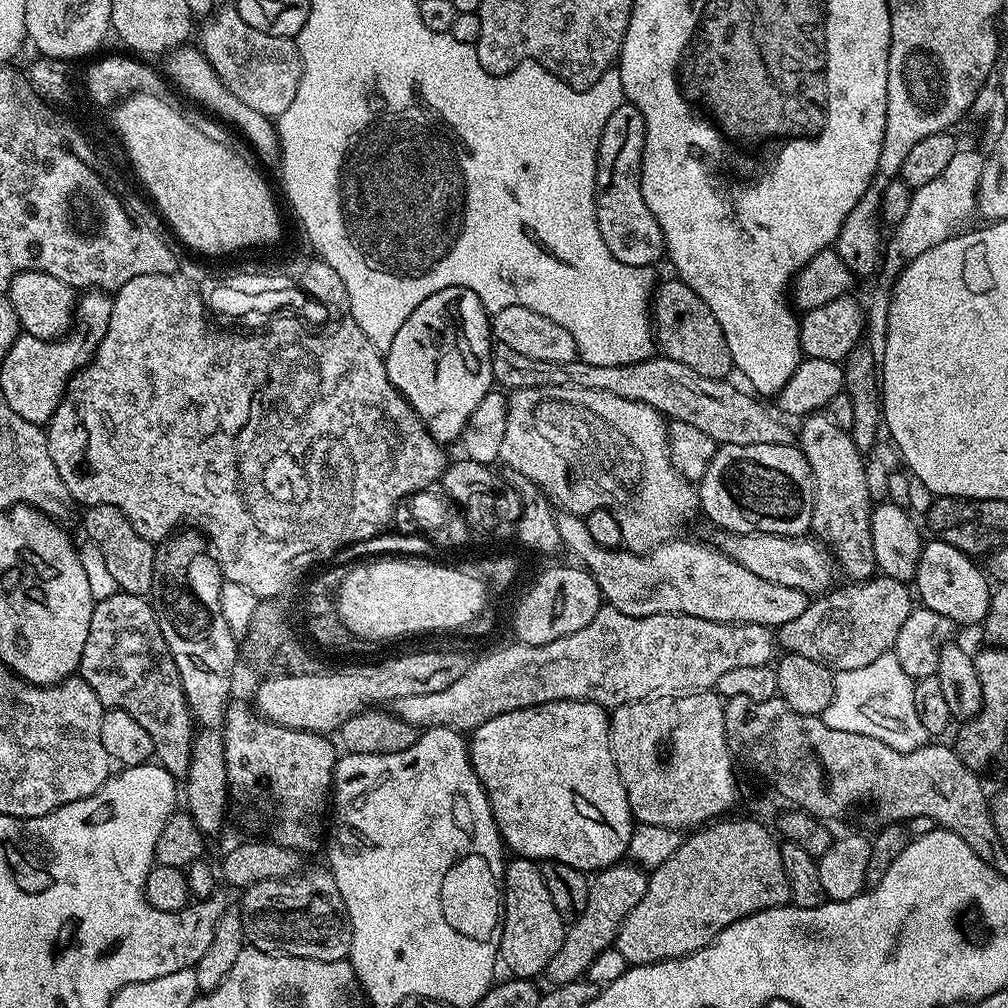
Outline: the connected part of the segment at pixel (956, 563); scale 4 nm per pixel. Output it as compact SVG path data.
M932 538L929 541L929 544L927 541L921 547L916 567L914 592L919 603L923 607L950 618L953 625L979 625L986 618L992 597L989 577L982 571L981 565L980 568L976 565L979 563L973 557L959 552L954 546L947 544L945 540Z

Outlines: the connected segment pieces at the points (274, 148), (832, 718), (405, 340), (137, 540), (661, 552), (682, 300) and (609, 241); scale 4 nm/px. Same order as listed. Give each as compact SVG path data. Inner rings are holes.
M180 46L167 57L168 72L172 80L192 100L197 100L204 108L217 112L228 124L233 124L246 139L252 143L252 148L264 160L275 161L280 154L280 140L276 137L276 125L269 117L263 116L258 110L252 110L246 106L236 95L222 82L222 78L210 66L210 62L204 57L199 47Z
M892 652L874 658L870 666L861 666L858 670L842 670L834 675L834 698L830 698L830 706L826 706L822 719L830 730L846 730L850 734L866 734L866 738L878 738L878 742L886 742L886 746L894 746L899 752L918 750L929 743L930 737L926 726L918 719L918 710L914 706L914 686L916 681L902 670L898 658Z
M450 286L446 290L438 290L438 294L430 294L430 298L426 298L422 302L422 306L418 306L418 310L414 310L414 314L410 314L410 318L406 318L406 322L402 322L402 326L398 326L398 334L394 334L394 342L390 342L390 350L384 356L384 365L386 366L386 374L390 378L390 382L394 387L408 399L408 405L416 411L420 416L420 421L428 427L433 437L439 444L445 446L451 445L451 440L459 441L464 435L464 426L470 414L474 414L474 410L478 406L478 402L482 402L482 398L486 398L488 392L493 391L494 381L492 378L492 345L494 337L492 335L492 326L490 323L490 313L482 306L482 302L478 298L478 294L474 294L474 290L463 288L463 286Z
M94 504L83 509L84 512L84 536L93 540L102 550L102 558L114 577L117 589L122 592L129 592L135 596L147 597L152 590L154 582L154 558L156 549L153 541L142 538L134 526L118 510L118 506L109 504Z
M561 511L556 517L560 543L569 548L577 556L579 563L592 575L594 582L600 587L600 595L607 607L622 610L622 614L631 616L653 616L659 612L670 612L673 616L693 616L706 618L723 624L764 624L773 630L781 624L792 621L802 615L810 603L809 593L794 590L790 586L778 586L774 582L766 582L766 578L758 578L758 574L750 574L746 566L738 566L725 552L708 544L695 544L692 540L677 538L667 540L658 545L653 552L638 553L620 548L603 548L594 542L590 530L586 530L583 518L573 512Z
M678 278L664 280L655 285L652 293L652 326L654 340L665 357L690 366L704 378L722 380L733 371L730 346L726 346L726 334L714 318L714 310Z
M620 104L614 114L606 122L600 139L600 149L596 155L596 221L602 234L602 242L618 258L618 262L626 262L626 266L642 266L652 268L661 259L665 259L664 235L658 226L658 218L650 214L650 206L646 206L646 198L642 198L640 171L642 170L642 150L646 126L640 111L633 104Z

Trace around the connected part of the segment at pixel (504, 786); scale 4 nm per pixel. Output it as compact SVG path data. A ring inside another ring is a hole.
M555 700L540 704L536 708L510 710L506 714L498 714L498 718L490 718L490 722L482 722L482 726L472 729L468 740L468 753L472 759L474 772L478 774L480 784L488 795L488 801L492 807L492 817L496 819L496 829L500 832L501 841L511 851L513 848L516 851L513 853L517 857L537 862L545 860L566 862L566 866L574 866L579 872L585 874L595 874L601 868L610 868L625 859L628 843L632 837L634 817L626 798L626 786L622 786L622 778L618 774L618 766L614 762L612 743L608 737L609 723L609 713L601 704L595 704L589 700Z

